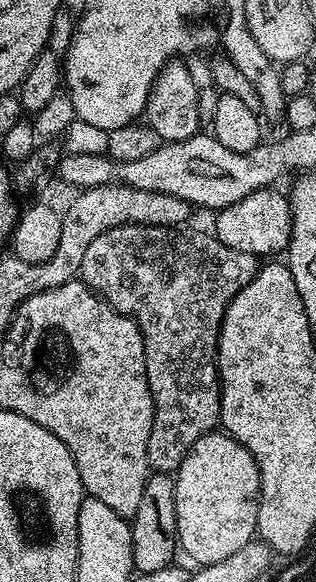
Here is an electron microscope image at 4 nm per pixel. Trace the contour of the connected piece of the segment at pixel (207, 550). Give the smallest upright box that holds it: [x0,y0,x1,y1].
[173,433,260,566]

